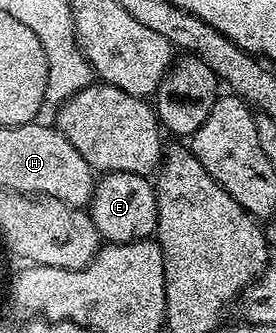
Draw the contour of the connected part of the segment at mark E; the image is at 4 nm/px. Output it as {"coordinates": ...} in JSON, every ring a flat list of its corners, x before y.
{"coordinates":[[103,173,94,182,94,191,90,197,90,202,88,204,88,212,92,223,96,227,99,238,103,242,113,243,119,245,120,243,132,243,133,241,145,241,147,239,153,238,155,236,158,227,158,204,156,203,156,195,154,194,154,187,149,176,141,177,135,173]]}

